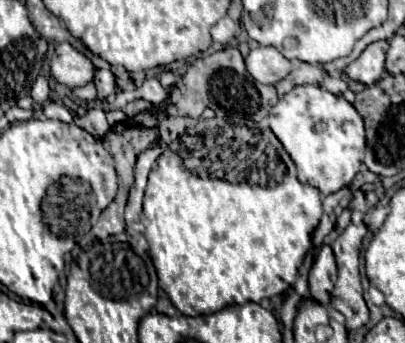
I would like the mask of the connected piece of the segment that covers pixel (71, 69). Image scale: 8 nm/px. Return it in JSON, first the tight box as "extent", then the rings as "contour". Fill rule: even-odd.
{"extent":[52,43,94,87],"contour":[[[60,43],[52,57],[52,77],[66,87],[82,87],[94,79],[94,65],[70,43]]]}

